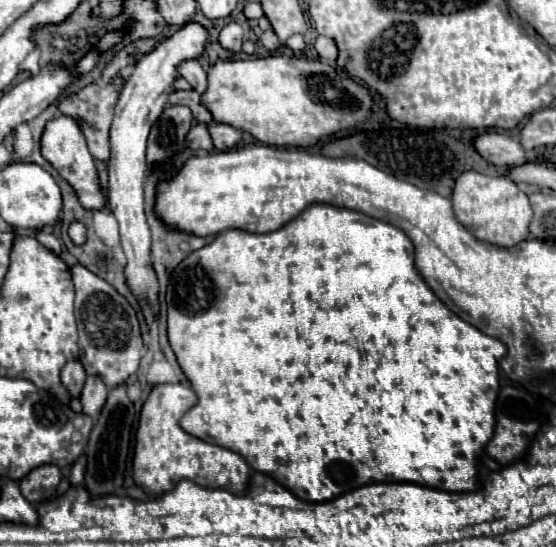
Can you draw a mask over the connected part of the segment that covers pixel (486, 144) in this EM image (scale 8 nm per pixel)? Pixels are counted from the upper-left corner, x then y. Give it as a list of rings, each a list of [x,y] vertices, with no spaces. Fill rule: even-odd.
[[[485,132],[475,138],[477,152],[495,166],[523,166],[527,164],[525,150],[519,140],[513,140],[505,134]]]

